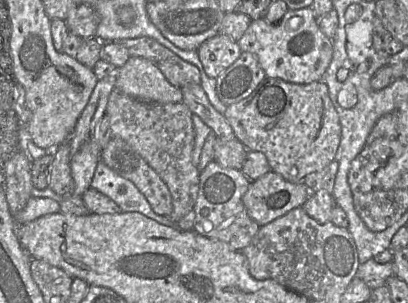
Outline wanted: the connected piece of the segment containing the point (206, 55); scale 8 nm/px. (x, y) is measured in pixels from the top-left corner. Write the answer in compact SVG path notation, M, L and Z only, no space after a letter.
M217 34L204 41L197 53L207 76L216 79L239 58L242 51L230 37Z

